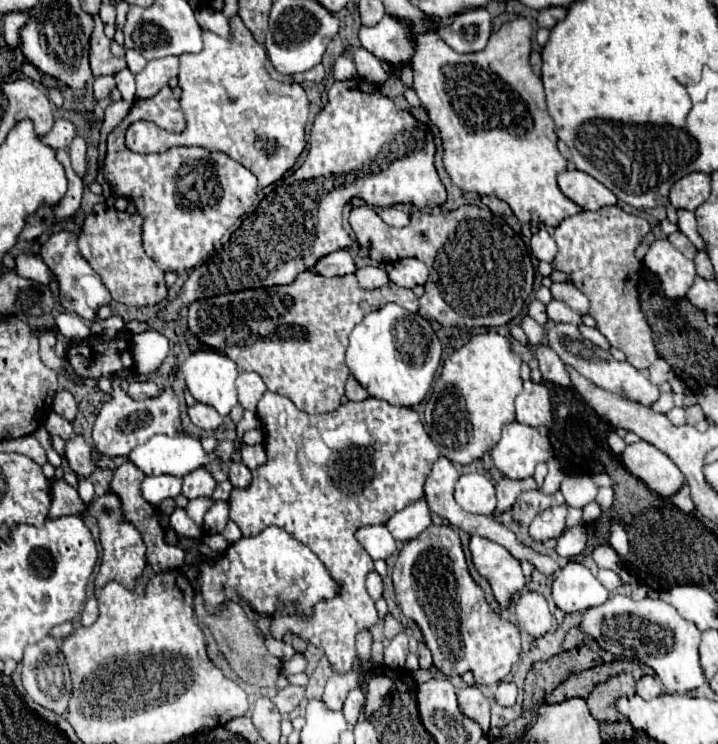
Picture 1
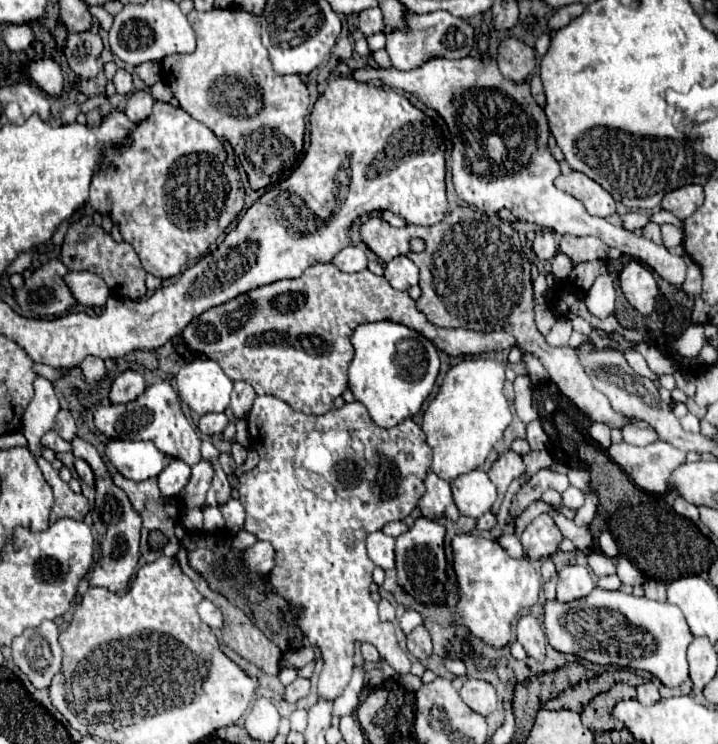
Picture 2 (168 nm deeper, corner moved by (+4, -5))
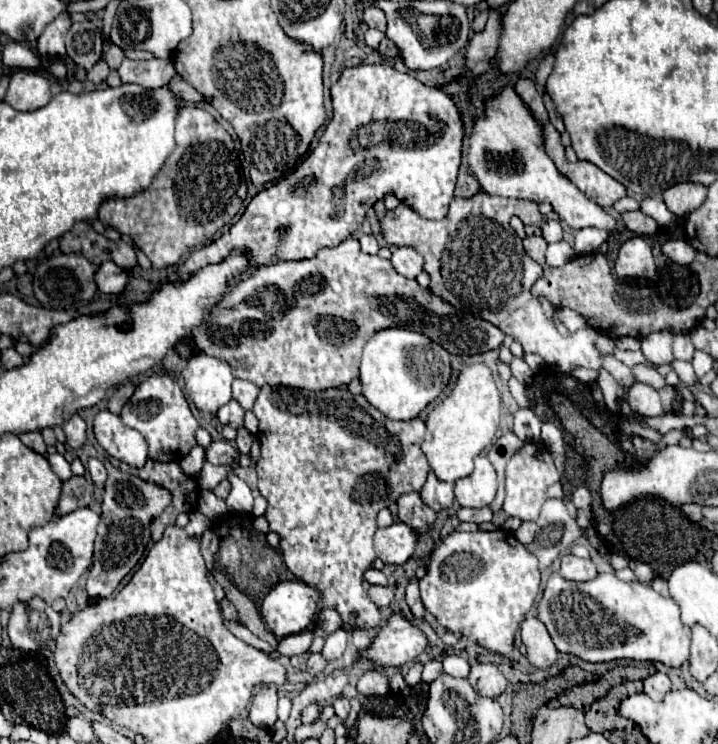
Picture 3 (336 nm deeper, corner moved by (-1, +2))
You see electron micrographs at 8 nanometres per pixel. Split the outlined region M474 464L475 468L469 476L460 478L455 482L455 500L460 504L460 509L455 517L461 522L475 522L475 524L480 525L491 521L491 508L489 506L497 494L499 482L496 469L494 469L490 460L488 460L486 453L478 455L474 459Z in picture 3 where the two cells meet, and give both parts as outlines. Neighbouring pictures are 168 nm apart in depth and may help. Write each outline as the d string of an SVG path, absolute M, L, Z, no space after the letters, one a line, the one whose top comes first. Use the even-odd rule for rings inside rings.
M486 453L474 459L475 468L469 476L455 482L455 500L460 507L489 507L497 494L498 478L496 469L492 466Z
M460 507L455 517L461 522L475 522L475 524L482 524L491 521L491 508L485 507L480 509Z

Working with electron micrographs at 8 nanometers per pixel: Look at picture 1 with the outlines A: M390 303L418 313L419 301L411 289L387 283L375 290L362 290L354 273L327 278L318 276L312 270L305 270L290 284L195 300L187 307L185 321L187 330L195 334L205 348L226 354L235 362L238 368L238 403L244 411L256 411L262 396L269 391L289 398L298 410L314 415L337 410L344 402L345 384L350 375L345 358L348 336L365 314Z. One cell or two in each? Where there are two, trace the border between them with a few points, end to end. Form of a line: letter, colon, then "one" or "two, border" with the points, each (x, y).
A: two, border (238, 371), (254, 371), (260, 377), (267, 390)

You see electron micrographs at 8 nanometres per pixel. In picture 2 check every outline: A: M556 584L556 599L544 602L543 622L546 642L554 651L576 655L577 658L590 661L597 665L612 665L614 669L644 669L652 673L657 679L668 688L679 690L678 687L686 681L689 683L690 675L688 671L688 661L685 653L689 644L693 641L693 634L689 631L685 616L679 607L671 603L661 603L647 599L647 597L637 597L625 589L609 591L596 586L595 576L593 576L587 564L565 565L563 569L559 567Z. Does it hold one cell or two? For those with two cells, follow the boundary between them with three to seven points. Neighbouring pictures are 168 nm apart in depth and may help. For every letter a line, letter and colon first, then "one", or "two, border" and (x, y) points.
A: two, border (596, 586), (586, 595), (578, 598), (567, 601), (556, 599)

